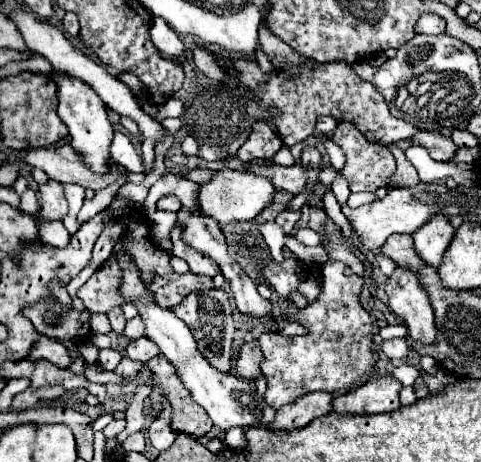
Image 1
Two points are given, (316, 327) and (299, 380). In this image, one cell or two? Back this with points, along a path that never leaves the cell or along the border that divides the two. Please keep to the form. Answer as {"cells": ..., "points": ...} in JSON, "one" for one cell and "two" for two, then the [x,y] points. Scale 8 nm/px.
{"cells":"one","points":[[305,361]]}

